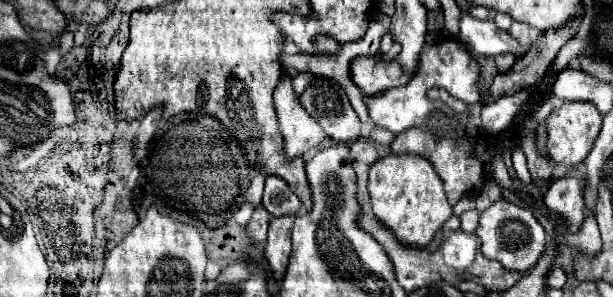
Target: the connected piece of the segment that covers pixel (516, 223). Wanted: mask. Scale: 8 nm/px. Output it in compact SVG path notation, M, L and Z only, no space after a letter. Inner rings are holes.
M506 199L496 201L492 207L480 213L480 223L476 235L482 241L482 253L486 259L498 261L508 271L528 271L532 269L546 247L546 231L530 209L524 209Z

